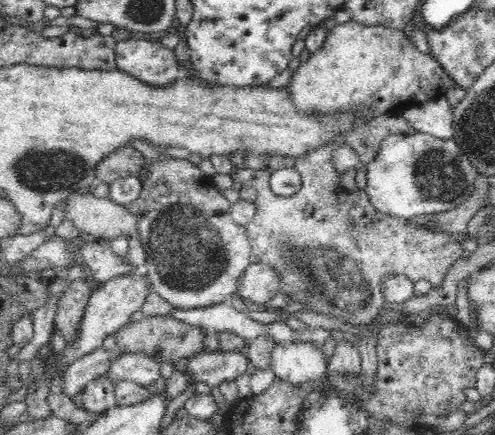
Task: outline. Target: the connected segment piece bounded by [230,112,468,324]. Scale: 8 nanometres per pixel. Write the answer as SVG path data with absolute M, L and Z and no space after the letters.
M378 113L376 117L356 128L352 133L337 139L336 145L323 147L304 159L296 159L293 163L301 175L301 189L291 196L276 195L270 187L270 173L252 168L236 169L230 175L243 185L253 186L257 190L255 200L257 214L251 224L245 228L251 244L252 263L270 263L278 269L282 277L282 292L288 295L291 302L303 304L304 309L324 313L335 318L344 319L352 324L377 322L385 297L381 291L381 282L390 273L404 273L415 283L421 278L431 282L431 288L440 288L446 280L448 270L462 258L462 240L468 235L446 235L432 233L426 226L414 226L404 219L396 219L379 212L370 201L364 190L349 191L340 187L333 170L332 151L343 144L356 150L363 167L373 162L378 155L381 143L392 134L414 135L418 133L404 119L392 117L387 113Z

